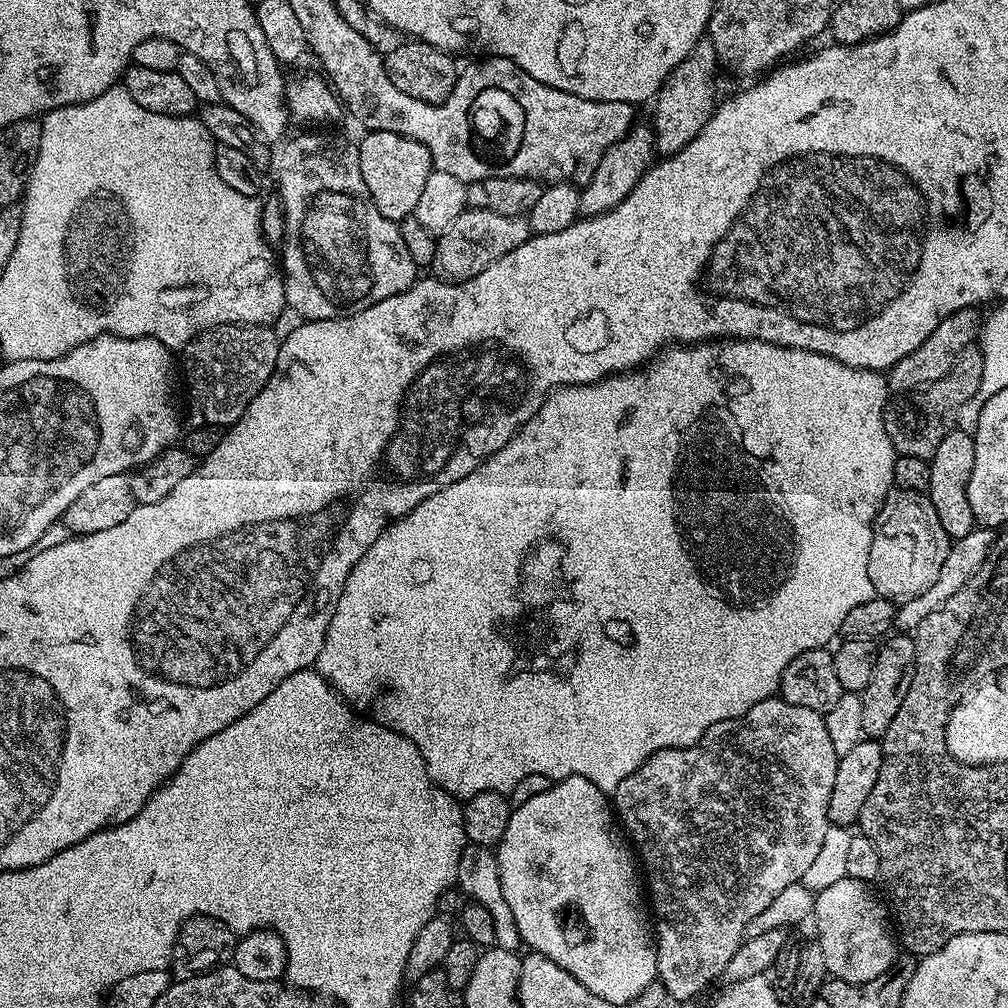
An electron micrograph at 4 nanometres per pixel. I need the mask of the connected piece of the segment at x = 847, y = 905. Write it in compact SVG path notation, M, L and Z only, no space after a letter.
M845 878L815 893L816 936L820 939L817 940L818 946L822 950L825 965L828 967L827 975L851 984L861 984L878 978L883 972L890 971L898 959L898 940L894 935L893 925L890 923L889 909L887 907L884 909L876 901L875 894L868 888L871 887L865 881Z

